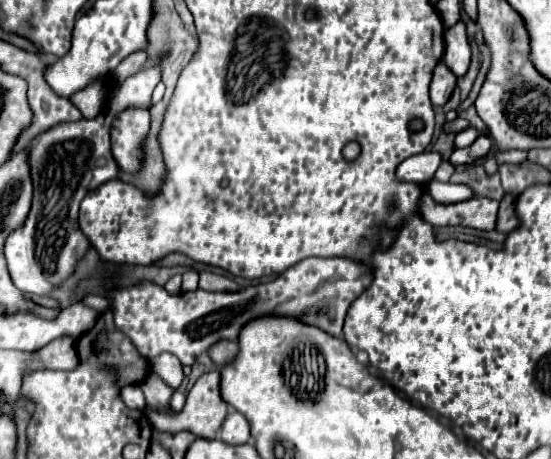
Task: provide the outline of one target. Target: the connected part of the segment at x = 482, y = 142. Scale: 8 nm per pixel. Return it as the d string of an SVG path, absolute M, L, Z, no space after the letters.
M481 135L481 137L477 137L477 141L473 143L473 145L469 145L465 151L467 151L467 161L455 161L453 165L461 165L461 163L471 163L471 161L475 161L477 157L481 157L481 155L485 155L487 151L491 149L491 139L487 139L485 135Z

